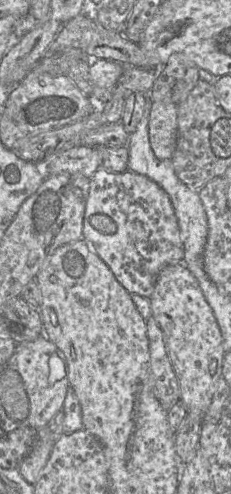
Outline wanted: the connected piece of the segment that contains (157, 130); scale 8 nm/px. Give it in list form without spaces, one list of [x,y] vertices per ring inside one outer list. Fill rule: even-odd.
[[[153,102],[148,122],[148,137],[155,157],[159,160],[172,158],[177,140],[177,105]]]

